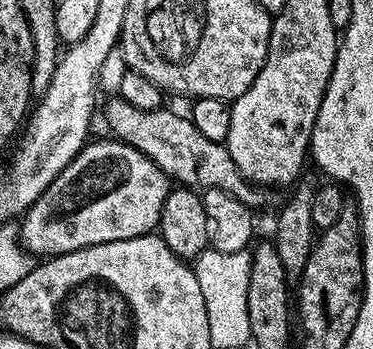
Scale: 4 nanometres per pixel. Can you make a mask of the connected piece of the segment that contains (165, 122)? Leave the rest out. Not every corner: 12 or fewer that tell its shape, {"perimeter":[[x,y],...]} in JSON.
{"perimeter":[[105,100],[105,123],[170,180],[252,209],[278,192],[248,183],[192,118]]}

